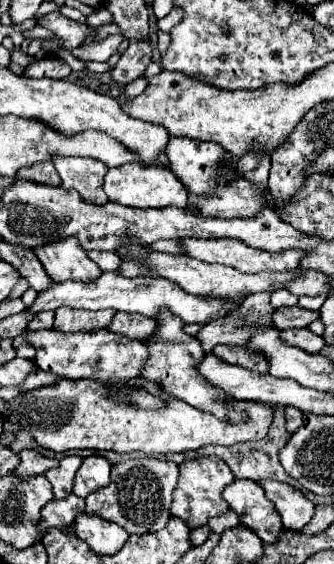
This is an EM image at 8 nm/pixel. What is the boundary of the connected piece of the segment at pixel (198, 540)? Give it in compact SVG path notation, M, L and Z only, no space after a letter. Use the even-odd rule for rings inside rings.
M208 525L202 526L197 529L191 530L190 541L194 547L202 545L210 533L210 528Z

